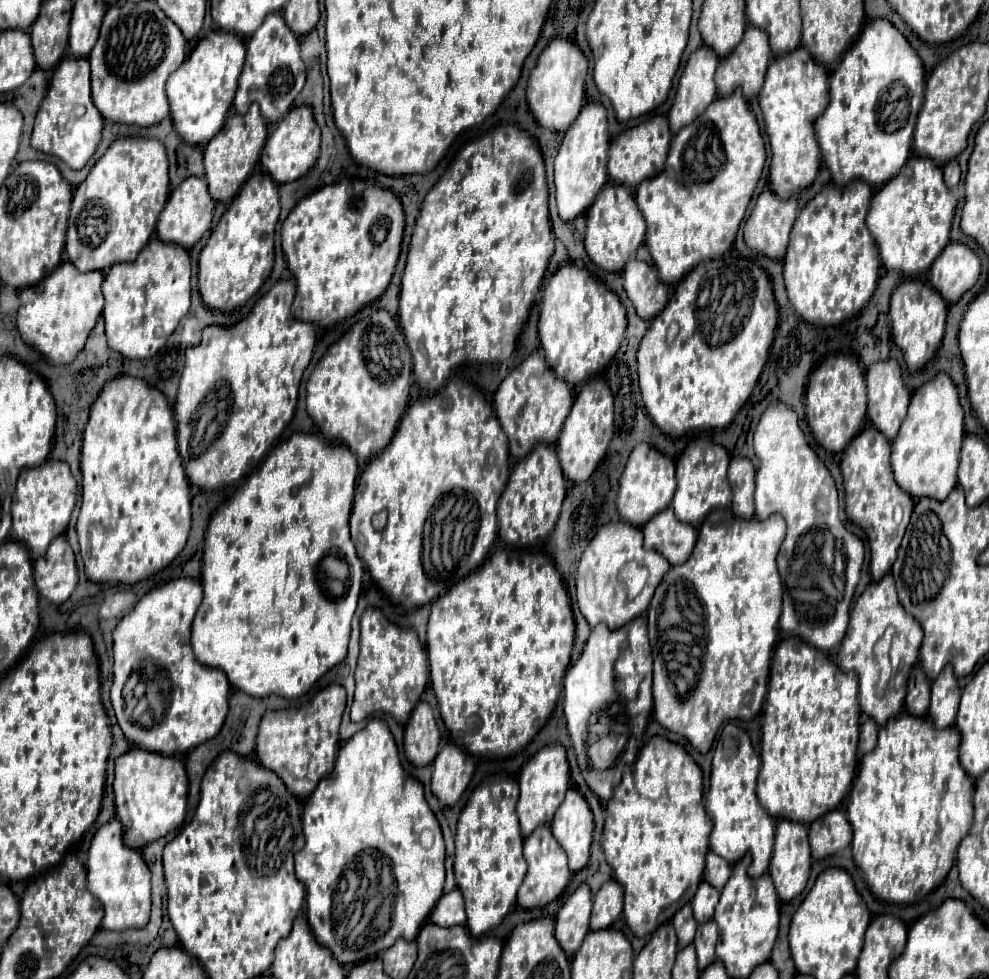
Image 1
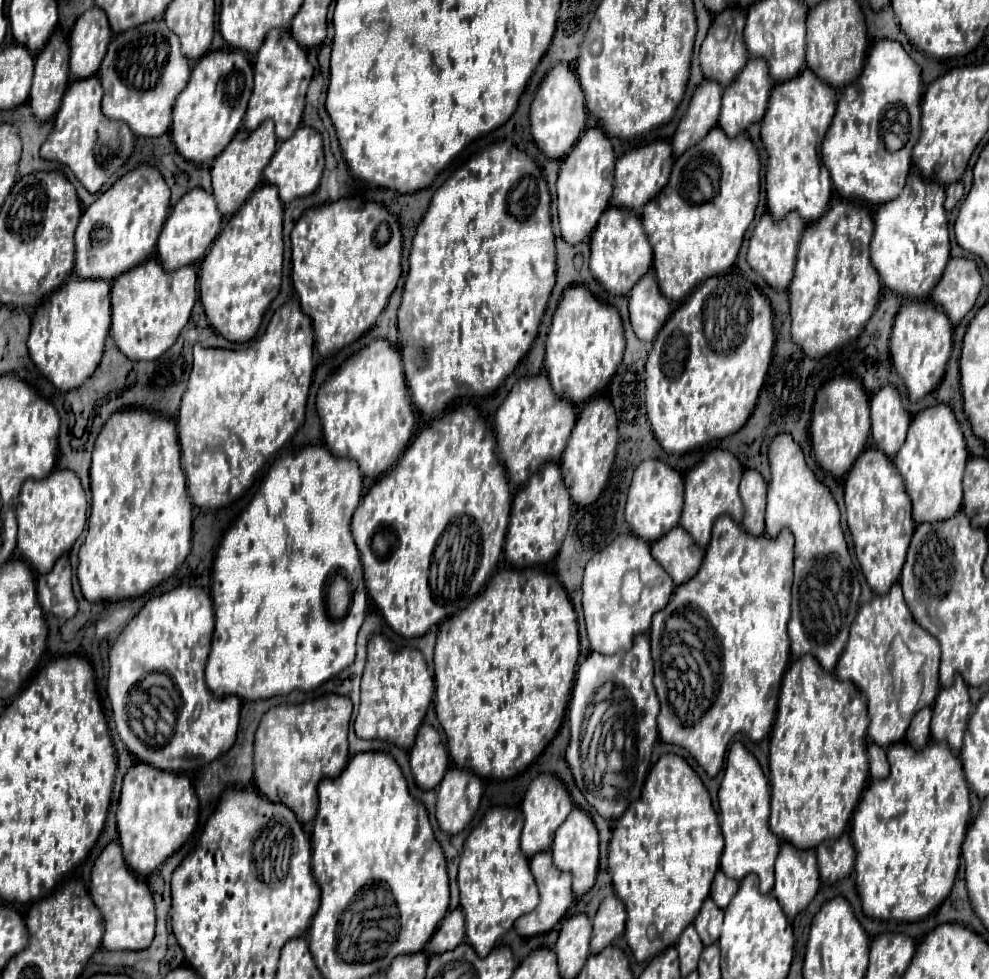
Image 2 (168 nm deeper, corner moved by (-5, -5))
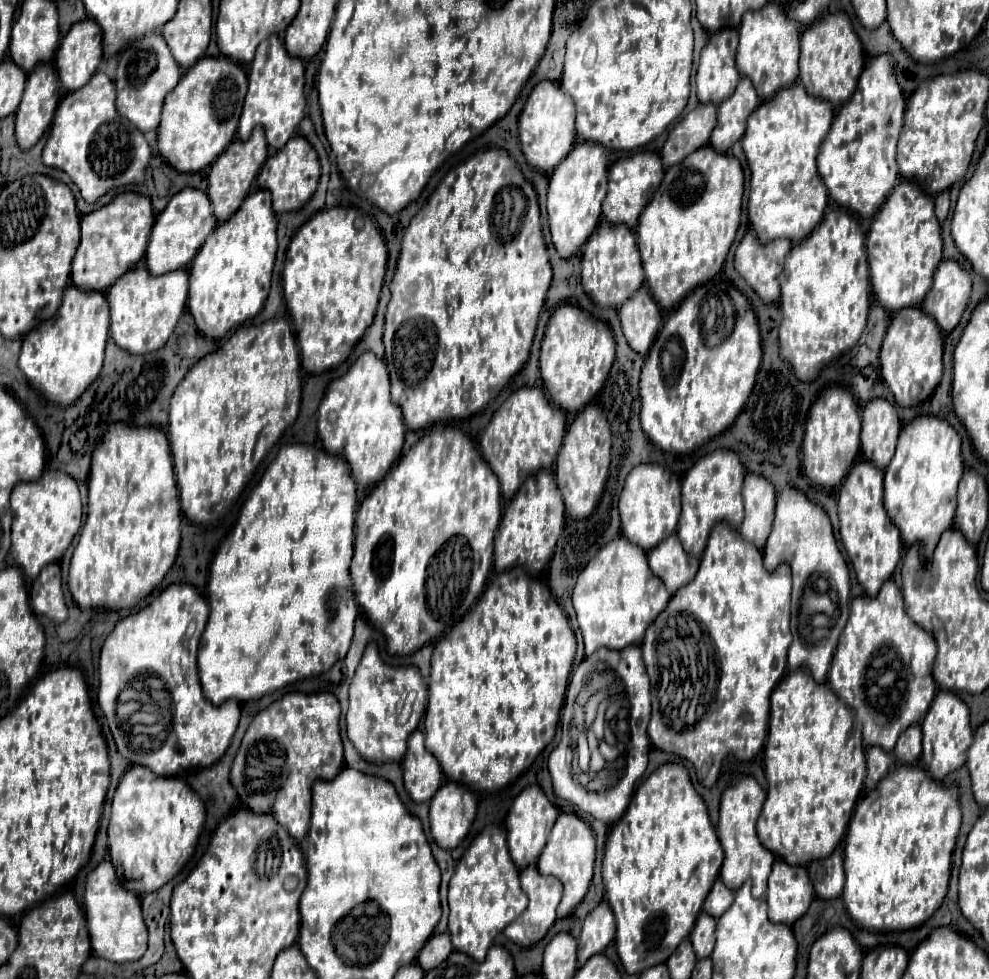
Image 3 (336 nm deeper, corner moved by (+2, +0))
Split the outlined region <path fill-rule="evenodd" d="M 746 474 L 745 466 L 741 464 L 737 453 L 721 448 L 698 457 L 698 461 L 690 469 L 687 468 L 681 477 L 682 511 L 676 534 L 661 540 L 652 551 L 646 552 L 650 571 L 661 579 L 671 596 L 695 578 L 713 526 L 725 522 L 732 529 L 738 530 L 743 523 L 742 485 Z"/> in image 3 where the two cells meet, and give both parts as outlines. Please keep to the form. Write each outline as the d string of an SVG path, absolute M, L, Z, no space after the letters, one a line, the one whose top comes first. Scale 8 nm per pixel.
M724 448L698 457L698 461L690 469L686 469L684 476L681 477L682 511L676 535L688 555L701 558L710 531L717 523L728 523L735 530L741 526L744 520L742 485L746 474L745 466L741 464L737 453Z
M676 534L661 540L661 543L657 544L657 547L654 547L652 551L646 552L646 558L648 559L650 571L655 574L658 579L661 579L661 582L665 584L665 588L668 589L671 596L675 595L675 592L693 581L700 564L700 558L694 555L688 555L687 552L685 552Z

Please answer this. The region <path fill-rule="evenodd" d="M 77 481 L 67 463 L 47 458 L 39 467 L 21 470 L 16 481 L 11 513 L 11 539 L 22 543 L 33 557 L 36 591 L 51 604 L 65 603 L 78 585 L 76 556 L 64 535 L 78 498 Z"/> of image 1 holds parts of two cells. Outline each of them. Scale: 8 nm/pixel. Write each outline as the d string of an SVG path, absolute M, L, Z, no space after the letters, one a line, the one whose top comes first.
M47 458L39 467L21 470L16 481L11 513L11 539L22 543L33 559L45 555L55 537L64 535L78 498L77 481L67 463Z
M65 536L55 537L45 555L33 559L36 591L58 607L72 596L78 585L76 556Z

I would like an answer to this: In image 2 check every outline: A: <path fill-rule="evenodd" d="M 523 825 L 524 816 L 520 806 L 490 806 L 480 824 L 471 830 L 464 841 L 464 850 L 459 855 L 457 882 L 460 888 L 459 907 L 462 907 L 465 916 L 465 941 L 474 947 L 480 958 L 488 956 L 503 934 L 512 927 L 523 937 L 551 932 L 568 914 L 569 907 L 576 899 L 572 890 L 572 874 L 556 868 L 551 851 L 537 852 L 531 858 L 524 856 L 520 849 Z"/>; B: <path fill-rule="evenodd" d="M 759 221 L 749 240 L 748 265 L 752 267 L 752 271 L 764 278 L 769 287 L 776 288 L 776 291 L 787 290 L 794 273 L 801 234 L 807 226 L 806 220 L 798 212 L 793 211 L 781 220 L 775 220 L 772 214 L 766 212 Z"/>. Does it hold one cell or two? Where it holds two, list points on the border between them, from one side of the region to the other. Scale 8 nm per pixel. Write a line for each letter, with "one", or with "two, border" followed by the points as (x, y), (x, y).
A: two, border (529, 858), (538, 901), (513, 926)
B: one

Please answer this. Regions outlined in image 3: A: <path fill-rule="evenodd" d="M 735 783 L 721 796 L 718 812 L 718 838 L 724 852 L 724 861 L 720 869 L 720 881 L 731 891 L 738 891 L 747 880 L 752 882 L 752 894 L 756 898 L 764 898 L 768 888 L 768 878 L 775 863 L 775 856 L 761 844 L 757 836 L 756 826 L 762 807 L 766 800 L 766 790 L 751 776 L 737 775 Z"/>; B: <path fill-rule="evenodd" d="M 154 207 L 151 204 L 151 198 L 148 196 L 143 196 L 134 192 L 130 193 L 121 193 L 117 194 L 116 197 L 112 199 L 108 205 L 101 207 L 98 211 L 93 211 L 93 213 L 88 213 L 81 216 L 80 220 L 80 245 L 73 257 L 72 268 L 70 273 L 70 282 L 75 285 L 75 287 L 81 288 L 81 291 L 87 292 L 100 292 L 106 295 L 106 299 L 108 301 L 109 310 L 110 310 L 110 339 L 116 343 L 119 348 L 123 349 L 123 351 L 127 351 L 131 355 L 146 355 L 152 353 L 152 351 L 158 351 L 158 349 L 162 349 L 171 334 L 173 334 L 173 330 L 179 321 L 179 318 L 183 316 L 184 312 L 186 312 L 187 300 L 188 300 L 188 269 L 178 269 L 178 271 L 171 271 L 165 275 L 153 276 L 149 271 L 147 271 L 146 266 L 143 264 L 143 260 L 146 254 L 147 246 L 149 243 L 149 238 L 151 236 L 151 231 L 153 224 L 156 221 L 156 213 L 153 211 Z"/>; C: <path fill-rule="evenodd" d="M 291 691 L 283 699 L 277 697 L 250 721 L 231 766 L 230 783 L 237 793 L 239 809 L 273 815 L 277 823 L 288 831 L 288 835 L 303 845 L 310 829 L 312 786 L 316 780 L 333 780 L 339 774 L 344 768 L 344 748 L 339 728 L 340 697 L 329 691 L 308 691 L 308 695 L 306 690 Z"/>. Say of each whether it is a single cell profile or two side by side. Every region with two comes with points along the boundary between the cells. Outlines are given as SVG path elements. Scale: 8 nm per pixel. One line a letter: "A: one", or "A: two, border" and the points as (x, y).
A: one
B: two, border (141, 264), (127, 270), (103, 292)
C: one

